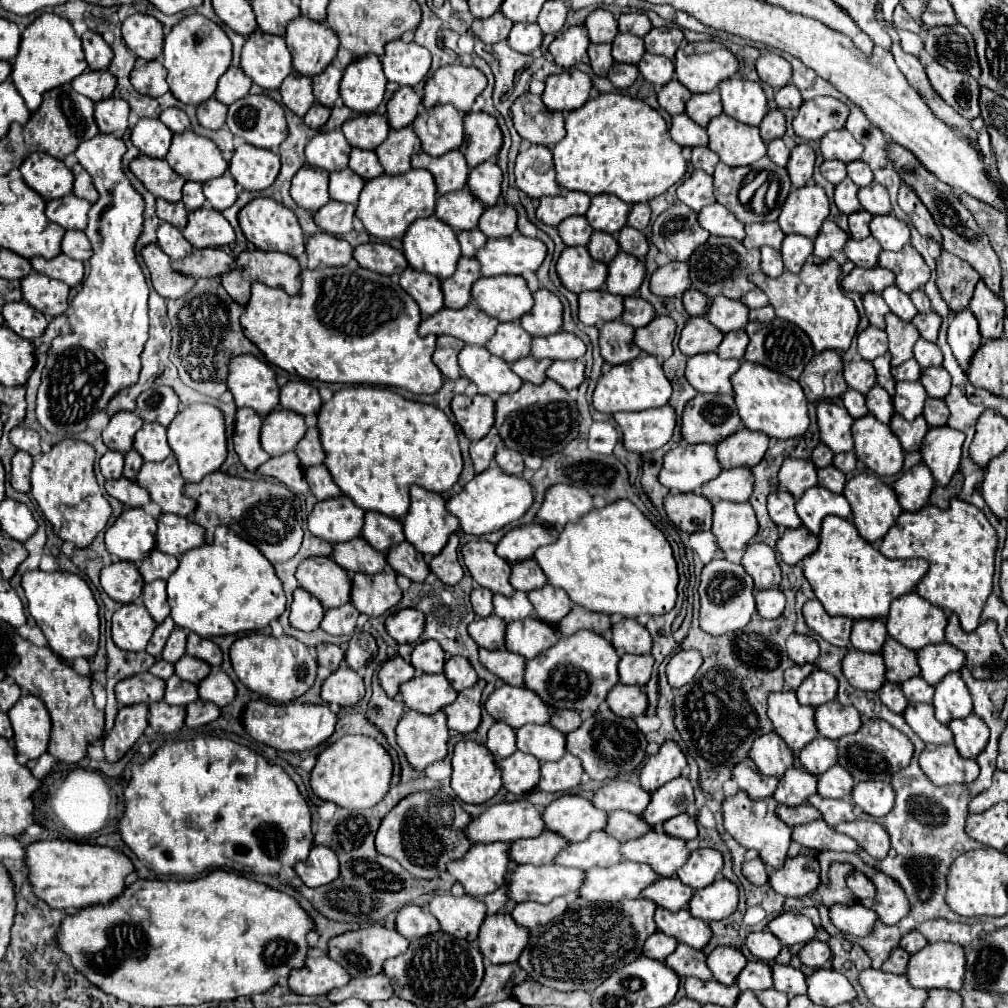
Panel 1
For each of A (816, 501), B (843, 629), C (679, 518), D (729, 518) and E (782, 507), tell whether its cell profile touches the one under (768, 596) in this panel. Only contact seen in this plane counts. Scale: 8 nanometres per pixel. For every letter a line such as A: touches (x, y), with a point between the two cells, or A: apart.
A: apart
B: apart
C: apart
D: apart
E: apart

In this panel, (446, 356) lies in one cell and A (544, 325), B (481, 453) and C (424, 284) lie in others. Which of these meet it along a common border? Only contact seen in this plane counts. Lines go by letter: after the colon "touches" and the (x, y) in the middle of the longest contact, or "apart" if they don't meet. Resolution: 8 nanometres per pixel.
A: apart
B: apart
C: apart

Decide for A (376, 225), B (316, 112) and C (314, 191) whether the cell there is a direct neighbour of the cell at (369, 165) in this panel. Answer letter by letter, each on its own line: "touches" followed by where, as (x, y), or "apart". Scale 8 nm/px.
A: touches (374, 177)
B: apart
C: apart

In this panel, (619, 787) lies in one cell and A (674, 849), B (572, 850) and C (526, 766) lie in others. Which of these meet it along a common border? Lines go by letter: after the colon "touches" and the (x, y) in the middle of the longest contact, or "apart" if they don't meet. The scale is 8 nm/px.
A: apart
B: apart
C: apart

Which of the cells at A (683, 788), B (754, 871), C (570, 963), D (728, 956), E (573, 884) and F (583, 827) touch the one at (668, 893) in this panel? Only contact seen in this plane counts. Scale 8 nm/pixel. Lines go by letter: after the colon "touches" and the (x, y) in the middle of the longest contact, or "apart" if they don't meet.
A: apart
B: apart
C: touches (649, 899)
D: apart
E: apart
F: apart

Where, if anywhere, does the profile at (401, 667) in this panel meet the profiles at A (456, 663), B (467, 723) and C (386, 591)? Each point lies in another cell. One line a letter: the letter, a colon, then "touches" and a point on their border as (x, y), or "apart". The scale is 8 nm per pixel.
A: apart
B: apart
C: apart

